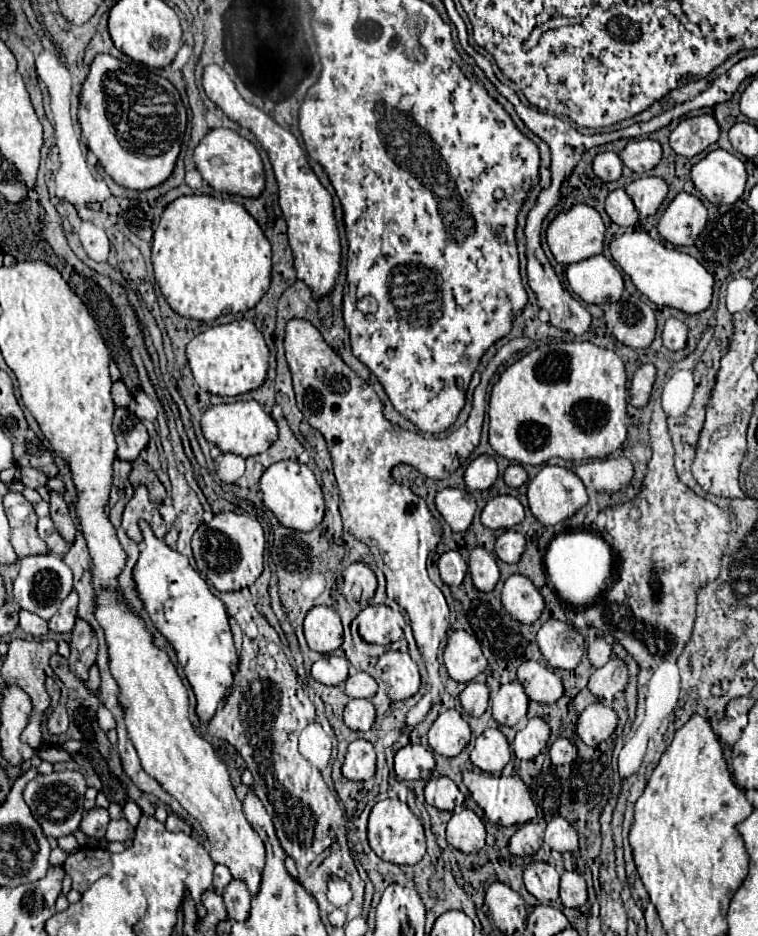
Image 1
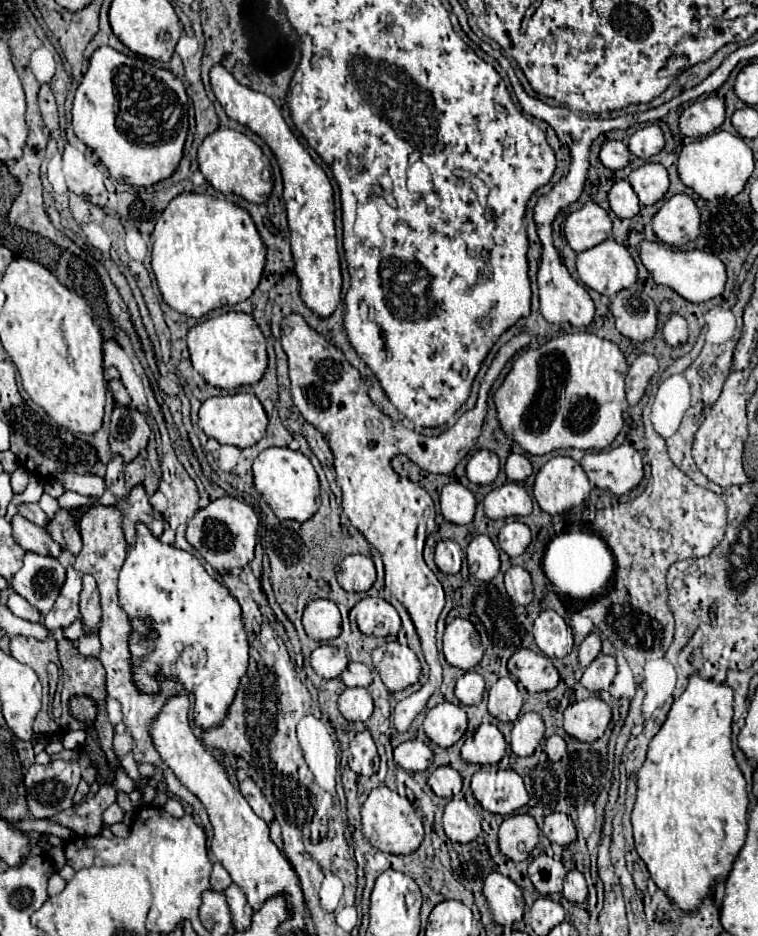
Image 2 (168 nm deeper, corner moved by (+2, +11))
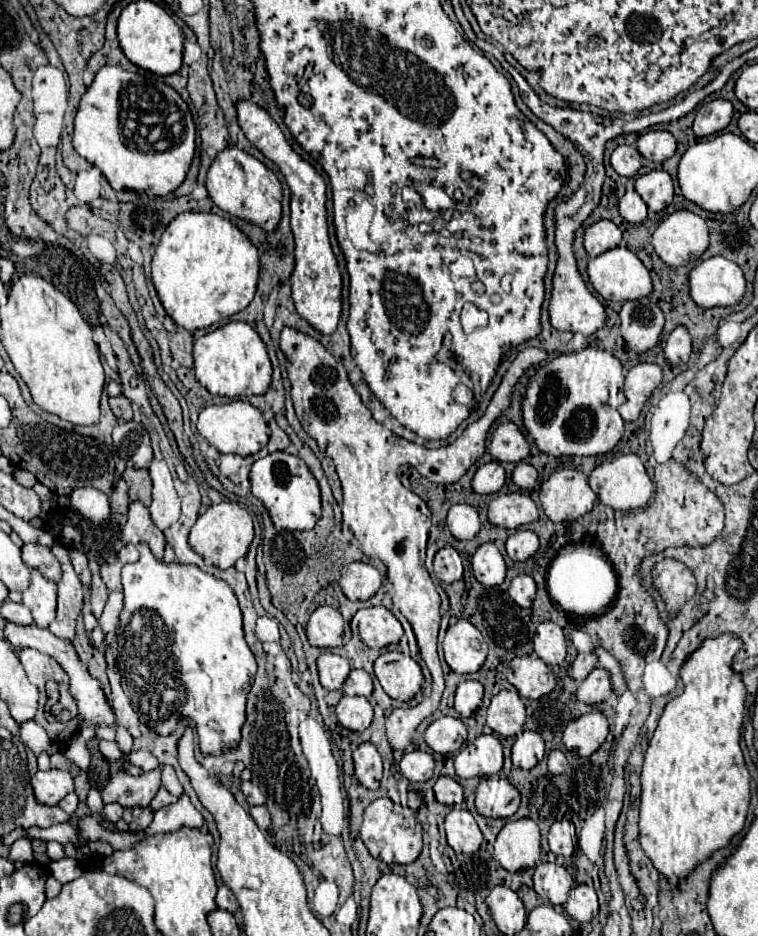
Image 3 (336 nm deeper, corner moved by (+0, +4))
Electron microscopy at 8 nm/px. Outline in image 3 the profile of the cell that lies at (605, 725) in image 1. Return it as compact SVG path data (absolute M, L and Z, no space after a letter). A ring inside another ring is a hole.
M587 713L567 725L563 731L563 743L579 757L591 757L609 733L609 723L603 713Z

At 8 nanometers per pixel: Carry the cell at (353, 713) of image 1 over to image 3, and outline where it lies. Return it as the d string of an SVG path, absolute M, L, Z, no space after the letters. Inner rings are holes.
M343 695L337 703L337 719L345 729L365 731L373 719L373 707L367 697Z

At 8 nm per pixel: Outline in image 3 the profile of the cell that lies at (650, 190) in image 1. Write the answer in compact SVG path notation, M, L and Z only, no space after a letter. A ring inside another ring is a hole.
M651 171L635 181L635 191L651 211L663 211L673 201L673 181L667 171Z

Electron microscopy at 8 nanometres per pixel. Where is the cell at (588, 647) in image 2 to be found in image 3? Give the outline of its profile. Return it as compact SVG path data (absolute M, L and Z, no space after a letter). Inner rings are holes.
M591 651L591 653L581 653L577 655L577 659L571 663L569 667L569 675L575 679L575 681L583 681L597 665L597 655Z

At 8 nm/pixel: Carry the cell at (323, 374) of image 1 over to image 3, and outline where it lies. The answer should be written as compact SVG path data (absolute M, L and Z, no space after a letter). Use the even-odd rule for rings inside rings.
M285 327L281 331L279 347L289 361L287 375L291 381L291 399L299 423L315 441L327 441L325 453L333 459L339 481L343 485L343 503L341 503L343 523L351 527L351 531L361 543L361 551L367 557L379 557L387 565L387 577L389 583L393 585L393 603L399 607L401 615L411 623L417 637L421 659L425 661L433 677L433 693L429 699L423 699L413 709L395 709L385 723L391 747L397 751L405 751L419 723L437 711L445 685L443 685L443 671L437 653L441 599L424 565L429 531L432 526L431 513L421 497L417 497L415 493L403 487L397 476L397 469L403 463L409 463L415 469L419 469L419 473L425 475L427 479L447 481L447 483L459 481L469 471L469 467L485 453L487 431L491 423L505 409L509 409L511 393L519 377L529 367L543 363L547 359L547 353L535 347L523 349L511 363L509 371L505 373L485 415L479 421L471 423L451 445L439 449L427 449L423 445L409 443L403 437L395 437L387 427L377 423L371 417L369 409L361 403L353 385L349 383L345 367L321 343L309 339L309 335L301 331L293 331L291 327Z

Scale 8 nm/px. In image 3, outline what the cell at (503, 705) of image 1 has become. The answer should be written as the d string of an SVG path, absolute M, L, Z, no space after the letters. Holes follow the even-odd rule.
M503 689L491 699L487 709L487 725L503 737L517 735L525 723L525 705L515 689Z

